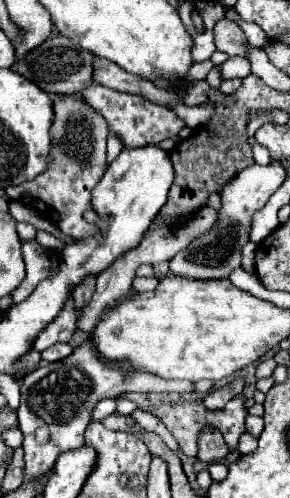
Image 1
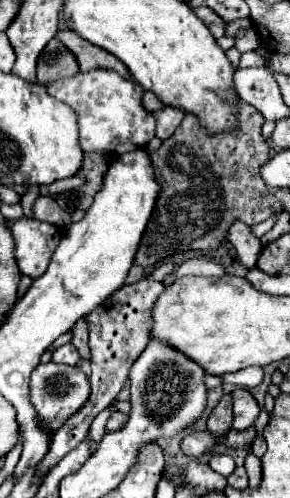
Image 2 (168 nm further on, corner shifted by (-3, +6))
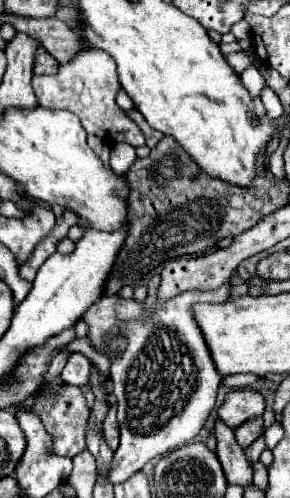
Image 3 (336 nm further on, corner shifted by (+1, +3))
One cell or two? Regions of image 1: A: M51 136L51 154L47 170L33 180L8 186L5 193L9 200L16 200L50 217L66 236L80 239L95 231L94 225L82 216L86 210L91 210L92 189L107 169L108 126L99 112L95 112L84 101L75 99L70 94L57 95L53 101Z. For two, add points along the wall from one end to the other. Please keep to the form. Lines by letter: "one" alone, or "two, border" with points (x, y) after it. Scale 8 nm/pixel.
A: one

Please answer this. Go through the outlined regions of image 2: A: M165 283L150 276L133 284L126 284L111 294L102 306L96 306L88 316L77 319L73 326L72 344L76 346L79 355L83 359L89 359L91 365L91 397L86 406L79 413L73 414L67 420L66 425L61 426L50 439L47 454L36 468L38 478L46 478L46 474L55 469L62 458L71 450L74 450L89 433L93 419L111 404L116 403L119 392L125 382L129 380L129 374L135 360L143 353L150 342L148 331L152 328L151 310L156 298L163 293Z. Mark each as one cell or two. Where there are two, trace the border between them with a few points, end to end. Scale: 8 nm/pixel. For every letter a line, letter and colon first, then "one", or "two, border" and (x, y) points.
A: two, border (87, 316), (87, 349), (89, 351), (89, 359)

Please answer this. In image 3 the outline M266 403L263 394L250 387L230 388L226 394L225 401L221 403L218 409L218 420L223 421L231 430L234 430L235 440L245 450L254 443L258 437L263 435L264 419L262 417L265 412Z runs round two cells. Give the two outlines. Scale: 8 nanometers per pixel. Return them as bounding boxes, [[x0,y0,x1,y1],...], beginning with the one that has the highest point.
[[218,387,265,430],[234,416,264,450]]

